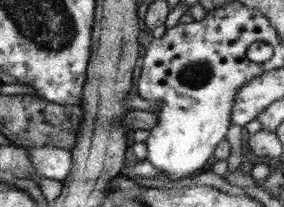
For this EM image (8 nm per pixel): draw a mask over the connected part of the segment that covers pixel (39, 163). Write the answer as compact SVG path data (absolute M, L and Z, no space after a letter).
M50 144L24 148L28 151L28 157L40 176L58 181L70 176L70 168L72 168L70 150Z

